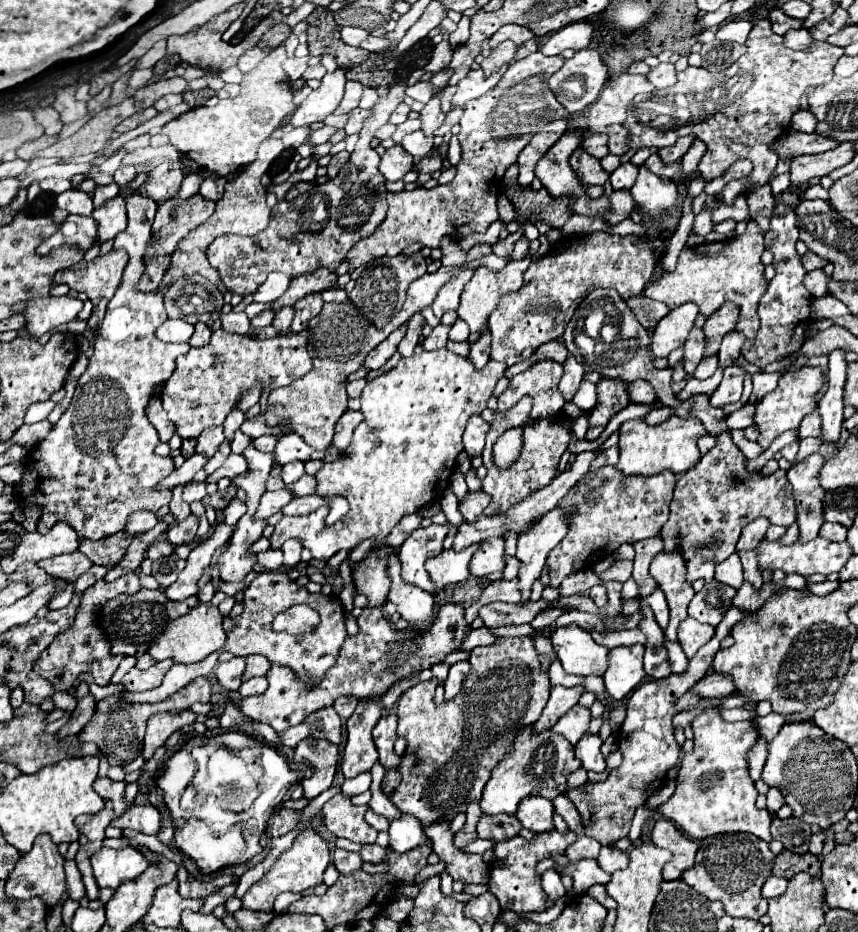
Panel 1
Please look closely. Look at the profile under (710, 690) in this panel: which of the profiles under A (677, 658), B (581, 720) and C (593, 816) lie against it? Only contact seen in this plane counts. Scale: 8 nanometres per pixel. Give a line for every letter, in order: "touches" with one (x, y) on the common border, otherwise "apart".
A: apart
B: apart
C: touches (701, 678)

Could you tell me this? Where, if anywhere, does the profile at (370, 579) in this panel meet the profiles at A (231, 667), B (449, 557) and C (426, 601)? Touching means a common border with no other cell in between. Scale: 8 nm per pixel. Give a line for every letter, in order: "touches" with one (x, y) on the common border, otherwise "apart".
A: apart
B: apart
C: touches (387, 574)

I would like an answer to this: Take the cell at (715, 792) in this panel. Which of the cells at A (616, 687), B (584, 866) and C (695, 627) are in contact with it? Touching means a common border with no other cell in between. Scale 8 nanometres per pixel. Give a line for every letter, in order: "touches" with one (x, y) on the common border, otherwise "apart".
A: apart
B: apart
C: apart

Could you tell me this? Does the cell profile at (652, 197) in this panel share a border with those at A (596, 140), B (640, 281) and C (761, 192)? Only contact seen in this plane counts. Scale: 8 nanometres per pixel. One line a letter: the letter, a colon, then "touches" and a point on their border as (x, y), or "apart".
A: apart
B: apart
C: apart

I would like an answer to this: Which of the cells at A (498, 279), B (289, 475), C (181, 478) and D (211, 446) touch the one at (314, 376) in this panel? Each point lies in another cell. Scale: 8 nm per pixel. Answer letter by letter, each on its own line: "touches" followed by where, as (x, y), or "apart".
A: touches (492, 269)
B: apart
C: apart
D: apart

